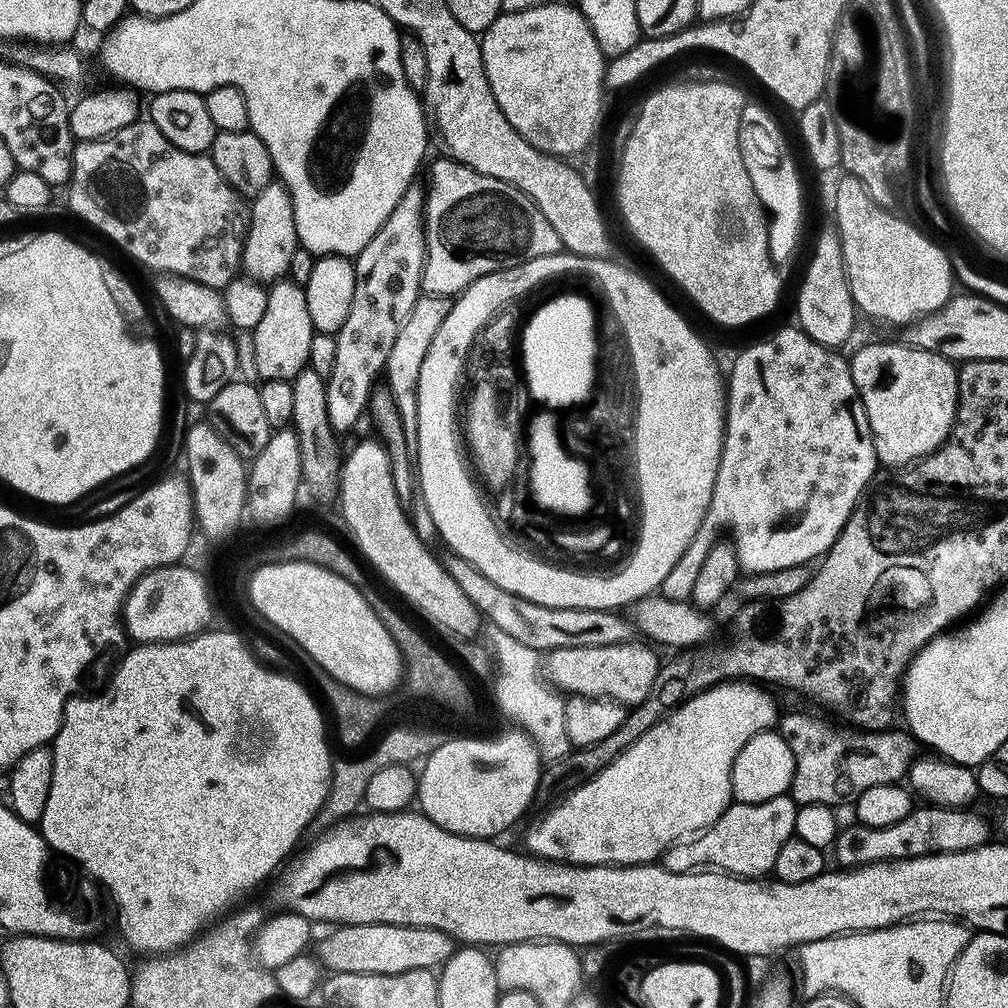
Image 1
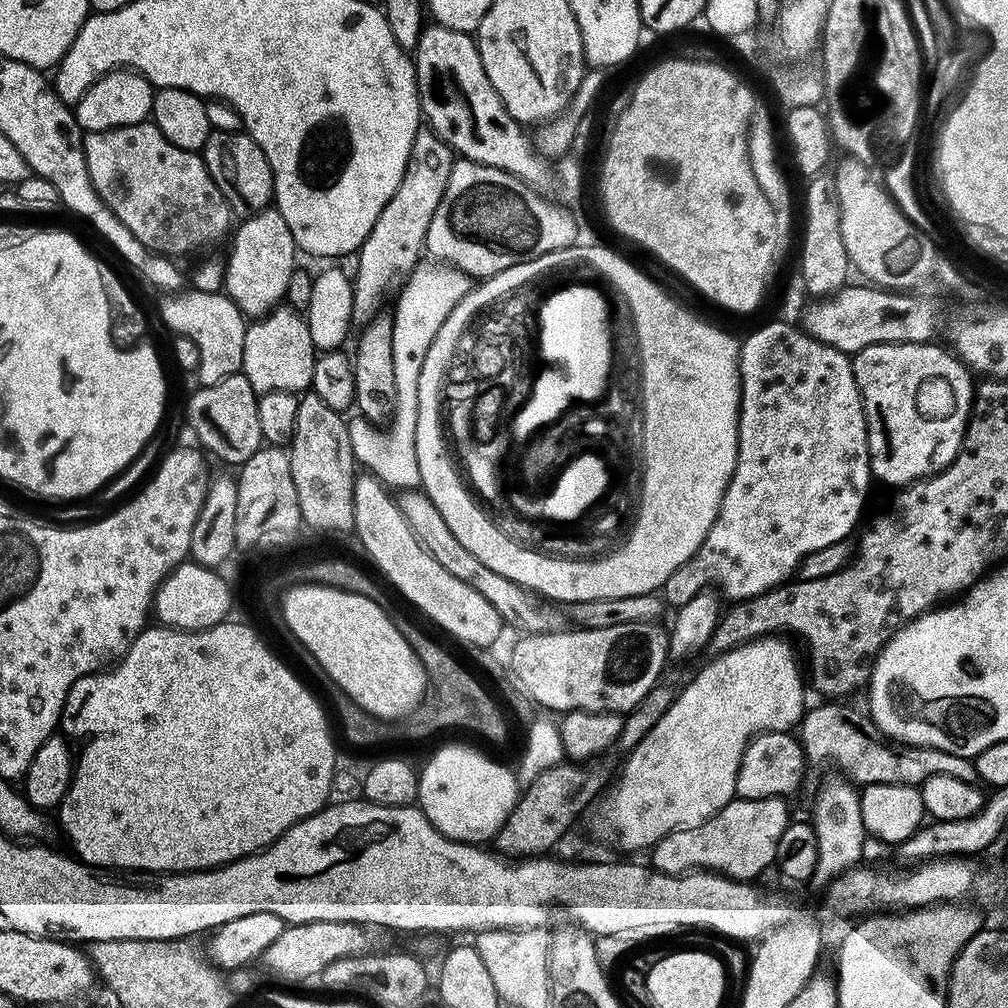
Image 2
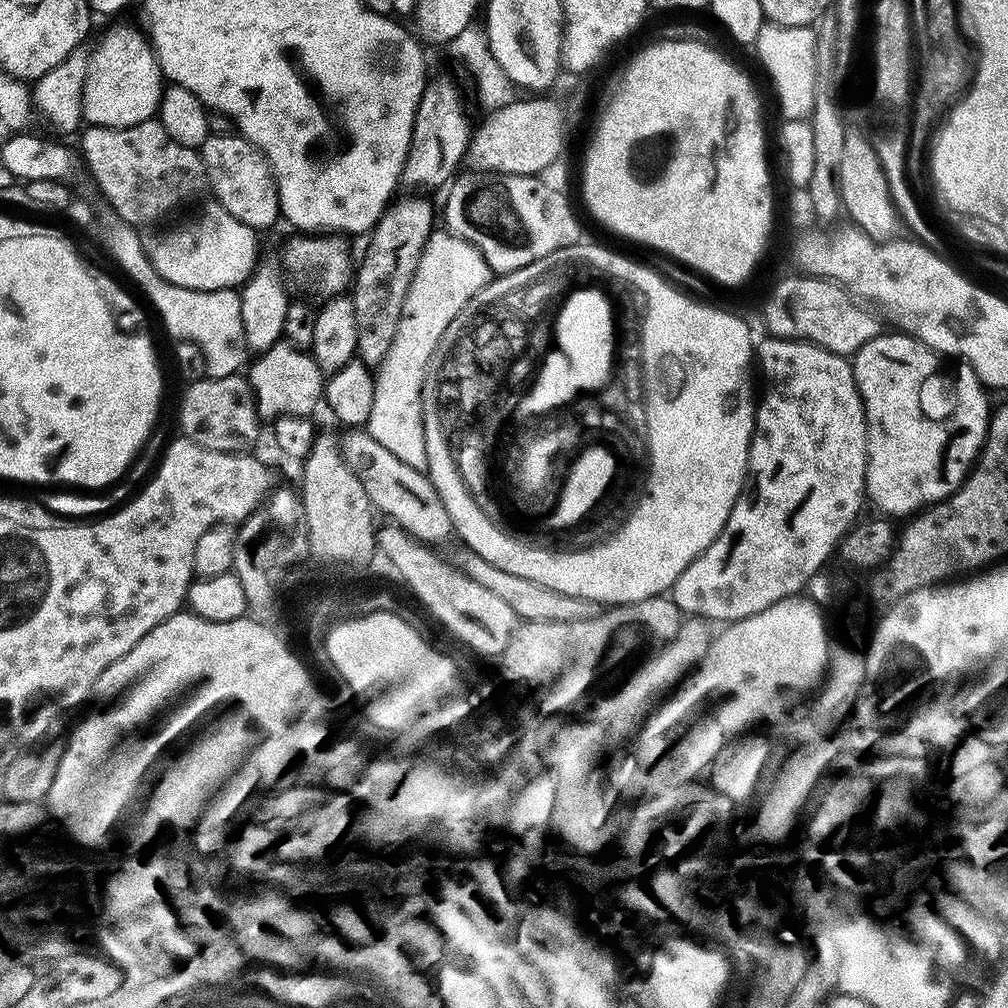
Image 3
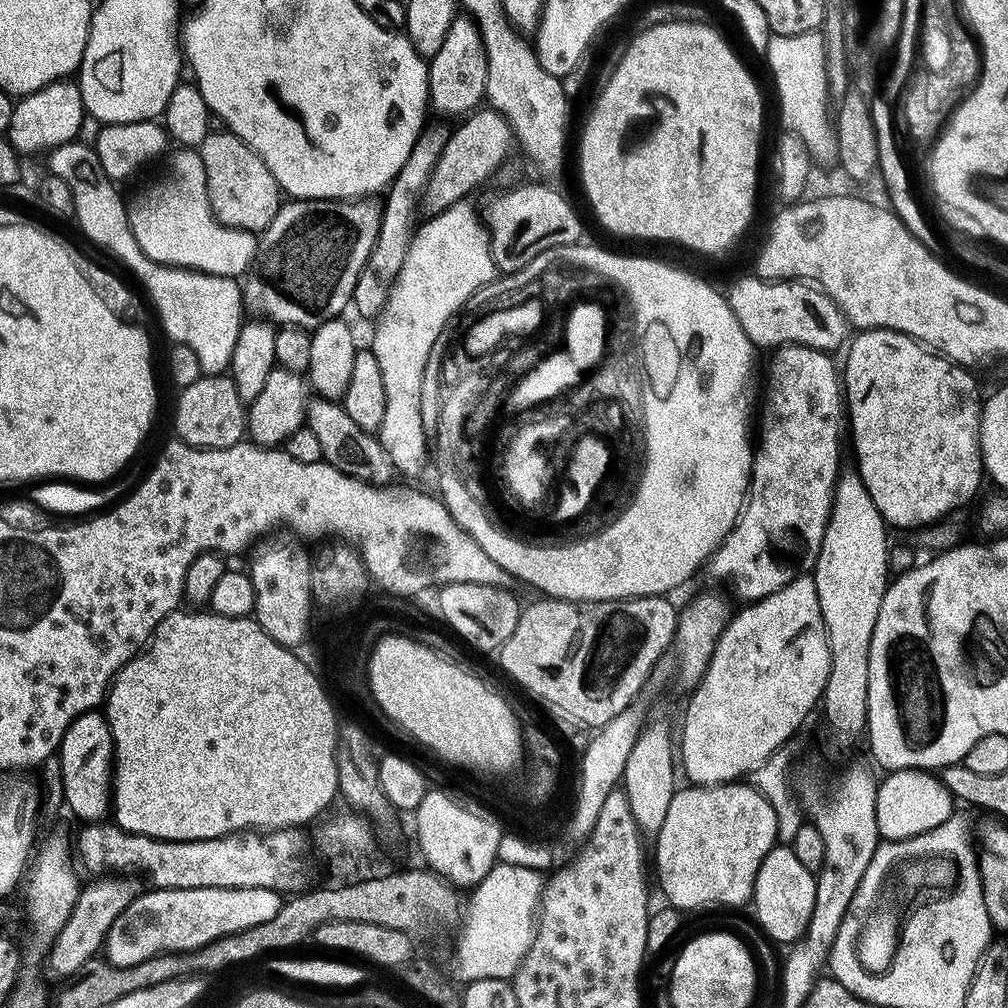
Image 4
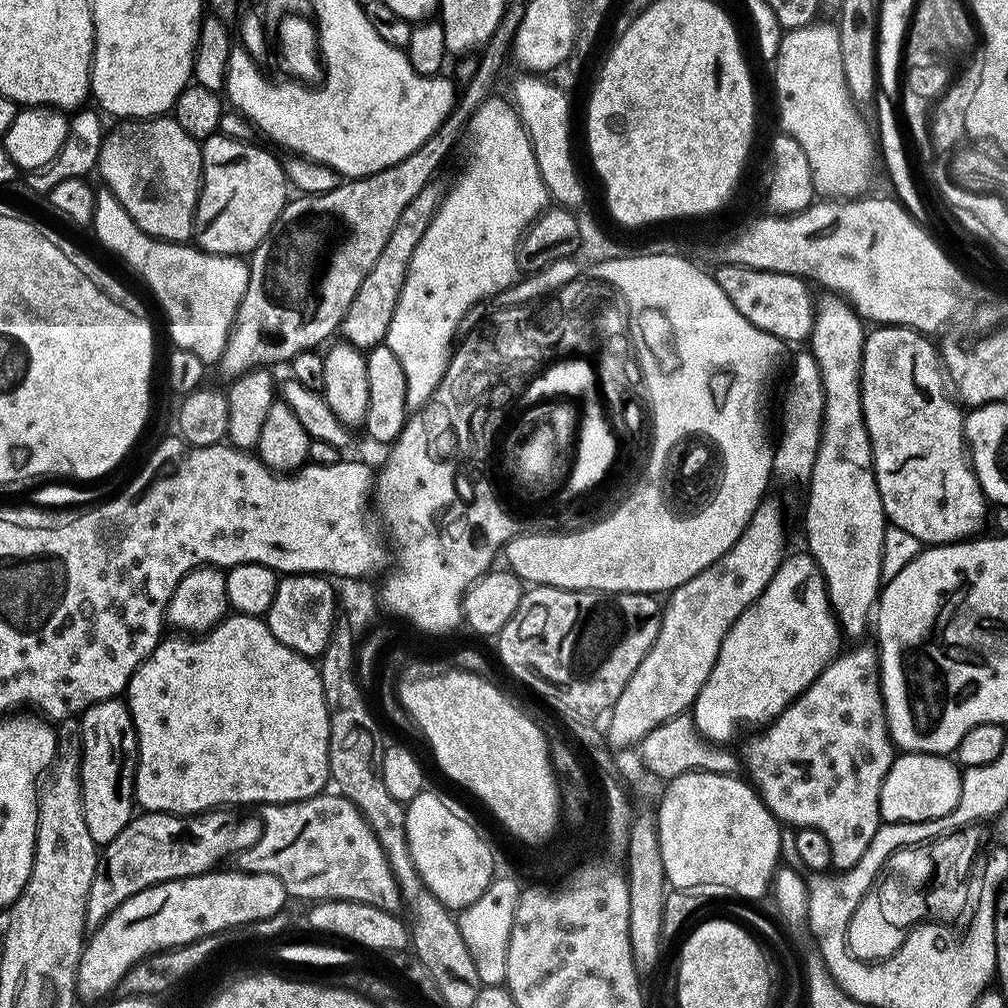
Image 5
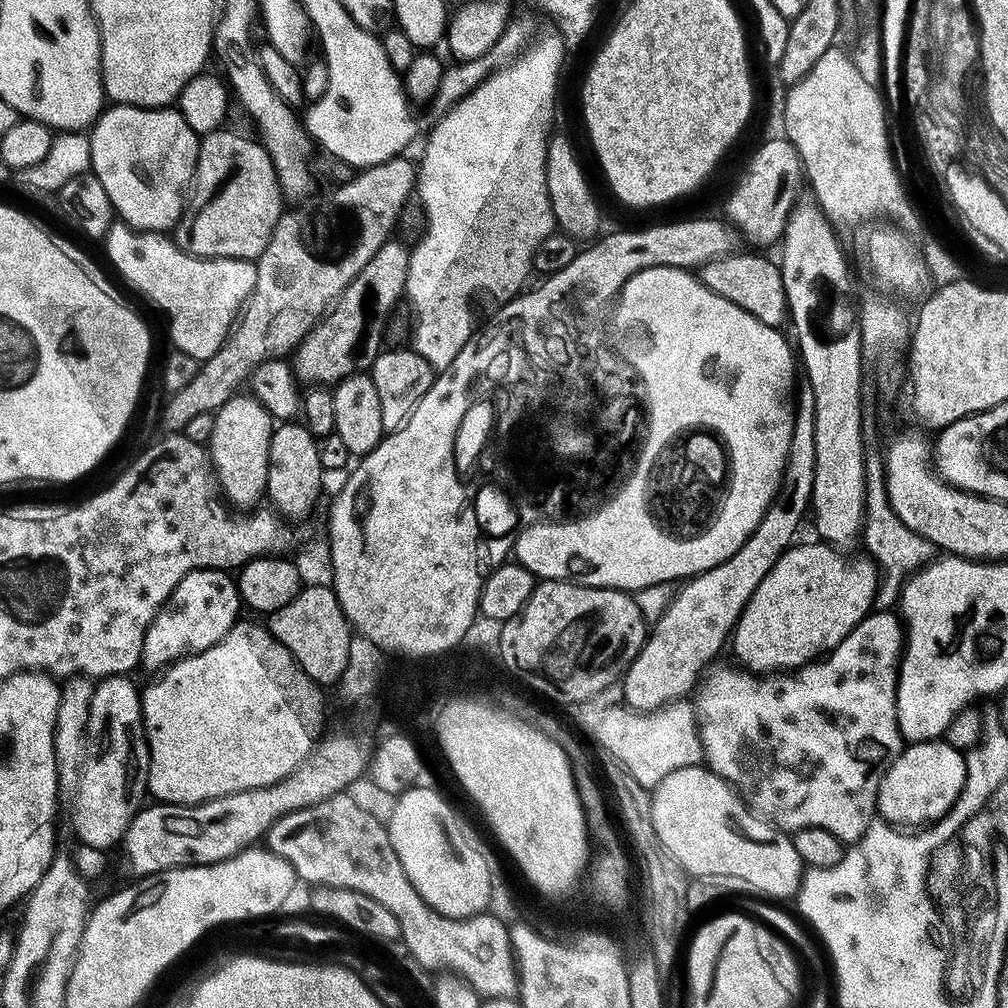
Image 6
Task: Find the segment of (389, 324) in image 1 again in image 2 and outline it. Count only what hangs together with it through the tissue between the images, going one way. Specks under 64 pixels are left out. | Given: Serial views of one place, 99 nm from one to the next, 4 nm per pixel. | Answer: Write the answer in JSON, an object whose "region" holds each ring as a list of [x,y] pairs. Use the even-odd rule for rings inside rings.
{"region":[[[421,126],[410,146],[410,158],[406,162],[402,182],[398,182],[398,190],[394,190],[390,202],[382,206],[378,222],[374,222],[355,257],[356,276],[354,272],[352,280],[353,325],[365,326],[371,323],[382,312],[388,294],[399,293],[404,281],[421,263],[425,251],[424,235],[428,232],[430,218],[434,218],[434,210],[438,210],[438,202],[442,202],[442,194],[446,194],[446,182],[450,182],[453,163],[452,147],[439,140],[431,128]]]}

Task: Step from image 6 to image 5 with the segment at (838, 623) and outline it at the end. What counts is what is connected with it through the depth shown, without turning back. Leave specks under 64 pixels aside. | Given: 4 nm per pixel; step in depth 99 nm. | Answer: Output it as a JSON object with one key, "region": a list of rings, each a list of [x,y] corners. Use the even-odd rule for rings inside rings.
{"region":[[[807,554],[801,556],[789,555],[783,559],[778,566],[777,573],[774,574],[769,582],[761,592],[761,596],[753,602],[751,606],[734,622],[732,628],[725,636],[725,640],[721,644],[721,649],[718,650],[717,661],[714,662],[713,670],[710,671],[709,678],[706,679],[705,685],[698,693],[696,701],[690,708],[690,713],[694,723],[696,723],[697,730],[707,741],[711,741],[714,745],[727,745],[727,740],[732,740],[736,736],[736,731],[739,730],[743,724],[760,724],[756,726],[767,726],[775,720],[778,714],[782,714],[782,710],[786,710],[792,705],[796,699],[807,690],[814,682],[814,678],[818,678],[818,674],[822,674],[825,666],[836,659],[838,653],[841,651],[842,633],[839,624],[836,623],[836,616],[832,612],[832,603],[828,600],[828,591],[824,585],[824,575],[821,574],[820,568],[816,565],[815,560]]]}

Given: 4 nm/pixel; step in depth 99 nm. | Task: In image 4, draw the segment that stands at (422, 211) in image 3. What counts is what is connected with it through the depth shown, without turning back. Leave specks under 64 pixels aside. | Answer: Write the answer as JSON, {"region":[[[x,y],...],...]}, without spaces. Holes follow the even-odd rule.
{"region":[[[442,118],[432,119],[429,119],[421,128],[419,137],[415,140],[414,150],[410,152],[402,170],[399,171],[387,189],[386,197],[388,196],[388,198],[383,203],[377,240],[369,260],[359,275],[352,299],[354,309],[356,308],[357,312],[364,318],[375,319],[383,311],[388,292],[402,268],[406,250],[409,249],[409,244],[415,235],[420,197],[426,184],[428,184],[444,146],[450,138],[451,125],[448,126],[449,123]]]}

